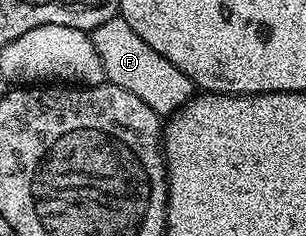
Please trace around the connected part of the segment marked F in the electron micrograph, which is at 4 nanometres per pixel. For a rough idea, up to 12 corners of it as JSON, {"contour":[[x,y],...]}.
{"contour":[[125,19],[90,33],[107,82],[161,117],[194,85]]}

